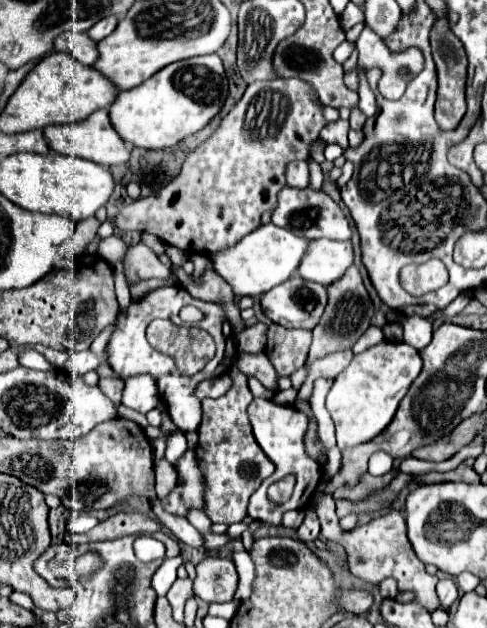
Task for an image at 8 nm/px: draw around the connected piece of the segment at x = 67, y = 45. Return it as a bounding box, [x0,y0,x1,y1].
[54,31,98,65]

